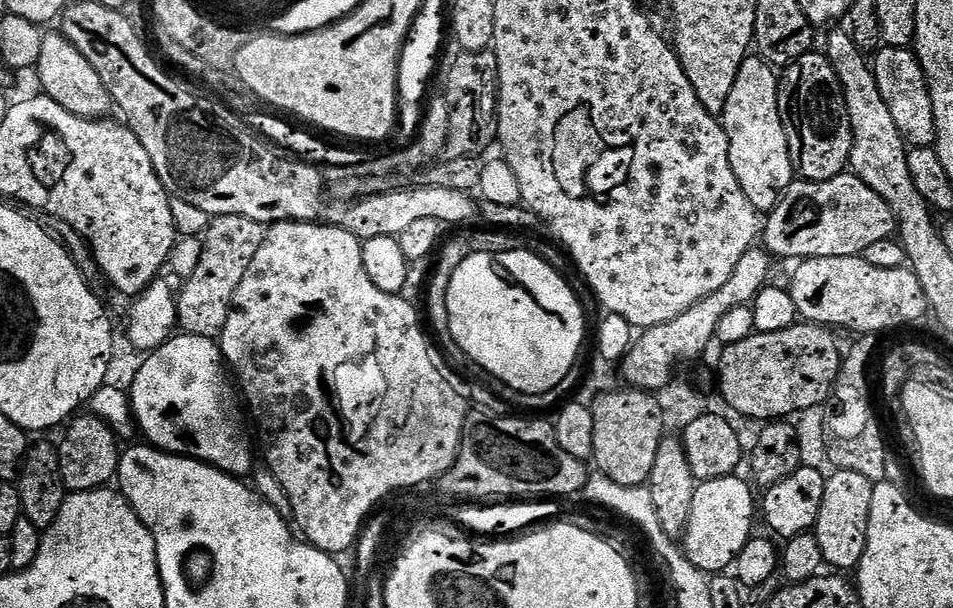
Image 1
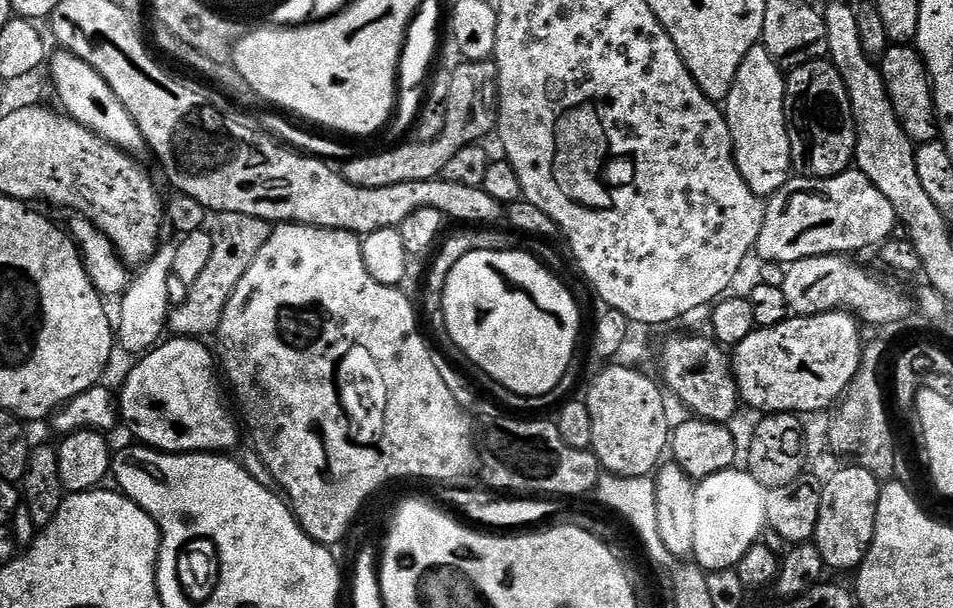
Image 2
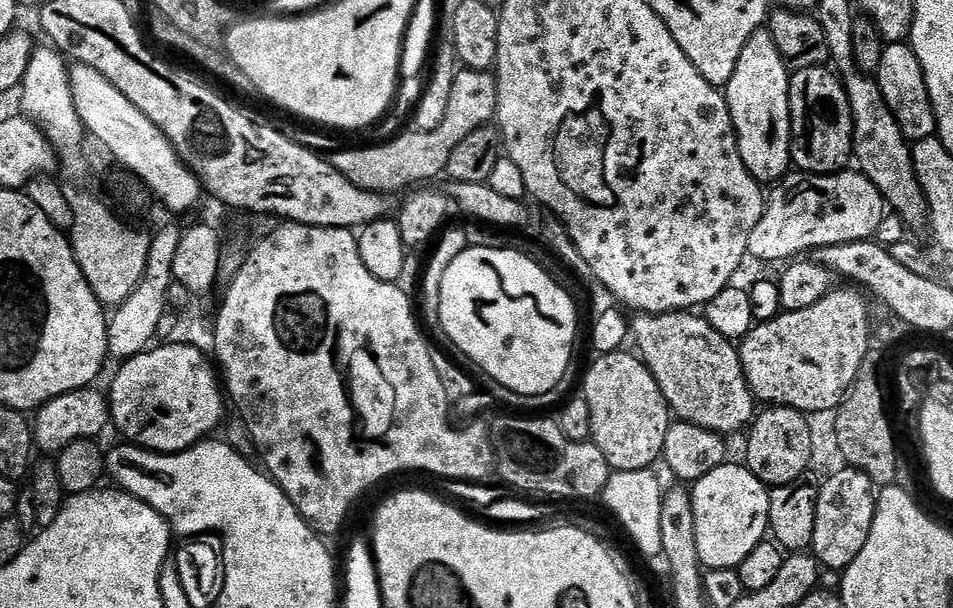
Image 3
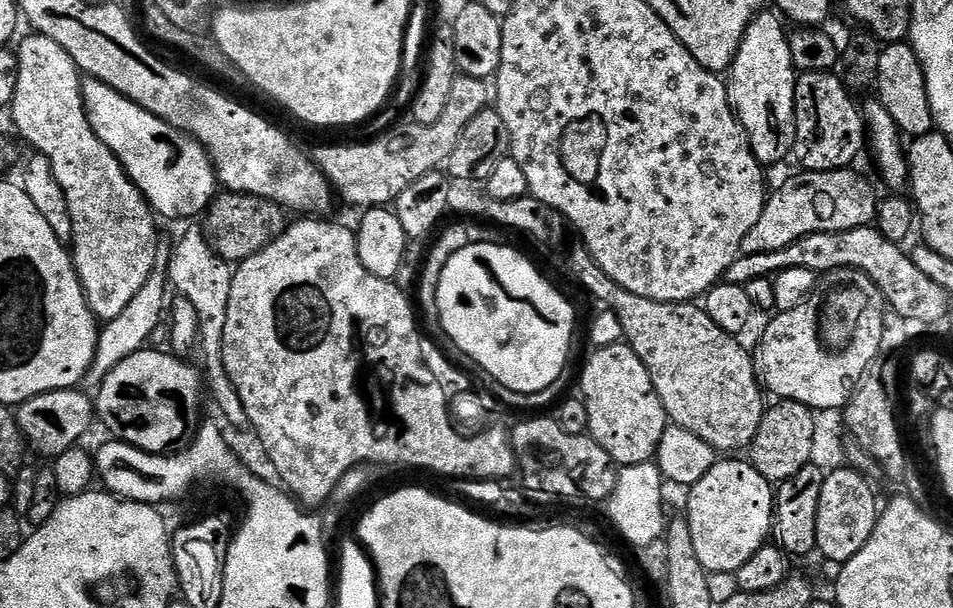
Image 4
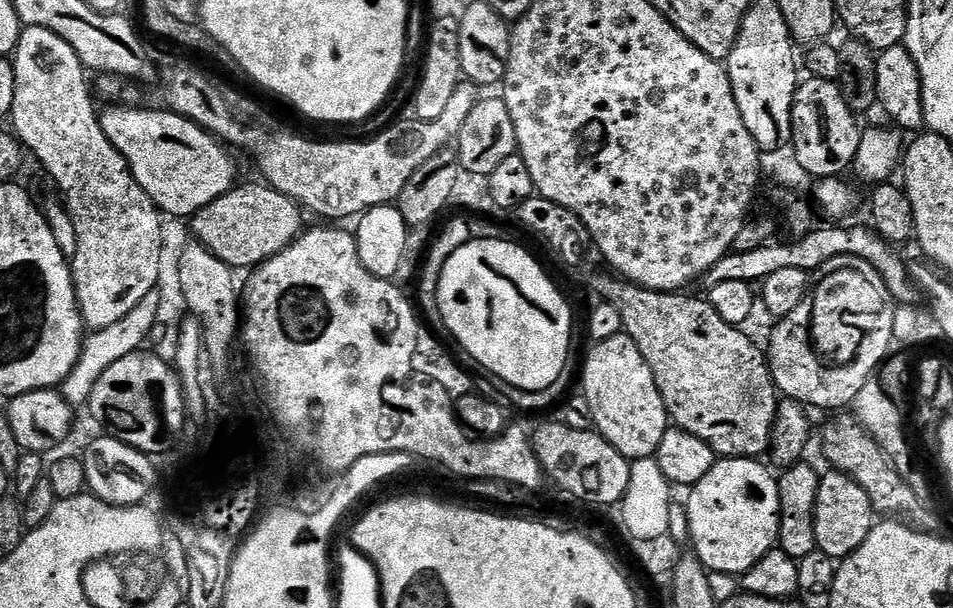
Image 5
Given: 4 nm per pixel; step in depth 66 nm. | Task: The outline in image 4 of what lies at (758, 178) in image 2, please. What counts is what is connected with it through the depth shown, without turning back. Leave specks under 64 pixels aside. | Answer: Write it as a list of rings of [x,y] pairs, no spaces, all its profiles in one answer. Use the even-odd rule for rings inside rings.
[[[765,10],[756,15],[742,38],[740,49],[734,58],[730,75],[726,80],[732,109],[746,130],[754,158],[765,166],[782,163],[796,147],[796,82],[798,73],[790,58],[788,32],[783,23],[785,24],[785,21],[772,10]]]

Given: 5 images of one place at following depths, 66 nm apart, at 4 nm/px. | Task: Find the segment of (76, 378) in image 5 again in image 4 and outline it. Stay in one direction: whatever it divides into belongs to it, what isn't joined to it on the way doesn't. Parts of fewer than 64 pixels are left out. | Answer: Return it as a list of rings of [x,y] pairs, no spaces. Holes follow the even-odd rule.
[[[161,250],[156,253],[156,265],[146,282],[146,286],[142,286],[142,290],[138,290],[138,294],[134,294],[130,306],[126,306],[126,310],[122,310],[122,314],[118,314],[118,318],[107,321],[101,327],[98,350],[94,354],[94,362],[86,377],[89,385],[92,383],[93,386],[99,386],[123,359],[129,358],[136,351],[143,349],[148,344],[154,326],[165,319],[166,301],[170,296],[168,257],[167,251]]]

